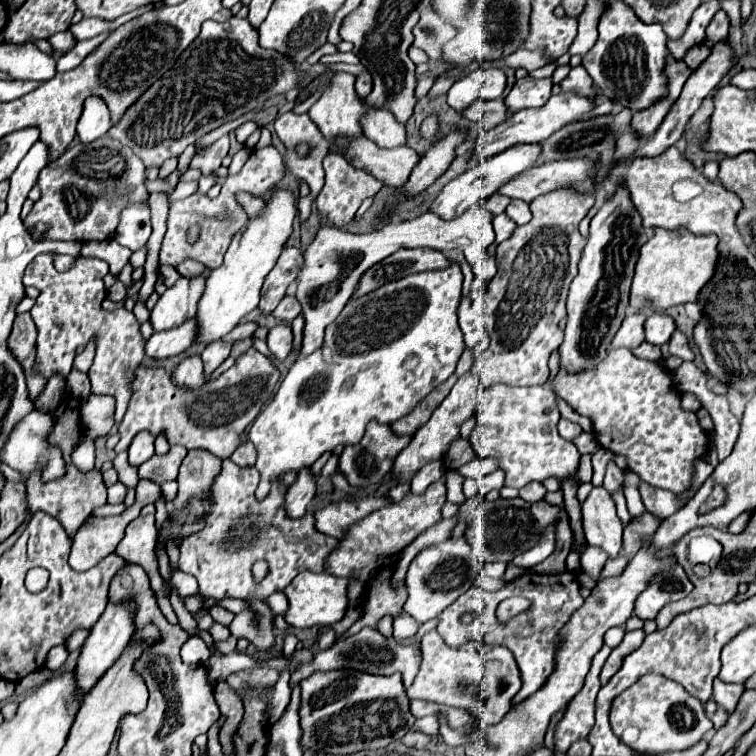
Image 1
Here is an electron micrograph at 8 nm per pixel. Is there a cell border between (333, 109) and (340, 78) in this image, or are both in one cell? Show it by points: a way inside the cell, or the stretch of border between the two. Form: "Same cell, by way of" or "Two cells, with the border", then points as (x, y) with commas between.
Same cell, by way of (339, 94)

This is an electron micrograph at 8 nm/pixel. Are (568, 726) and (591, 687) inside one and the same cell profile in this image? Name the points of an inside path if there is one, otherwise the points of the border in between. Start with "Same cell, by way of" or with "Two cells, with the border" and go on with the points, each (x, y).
Same cell, by way of (580, 706)

